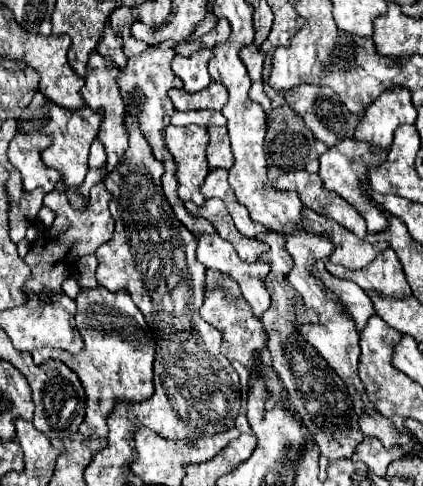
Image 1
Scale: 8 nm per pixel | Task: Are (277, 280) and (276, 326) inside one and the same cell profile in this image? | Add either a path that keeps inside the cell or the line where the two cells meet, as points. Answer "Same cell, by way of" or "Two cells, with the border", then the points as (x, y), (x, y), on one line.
Same cell, by way of (281, 303)

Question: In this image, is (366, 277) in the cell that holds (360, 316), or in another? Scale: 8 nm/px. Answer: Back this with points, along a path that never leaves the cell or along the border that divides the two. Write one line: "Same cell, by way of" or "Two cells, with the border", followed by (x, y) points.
Two cells, with the border (325, 260), (325, 268), (331, 274), (342, 279), (352, 280), (366, 291)

